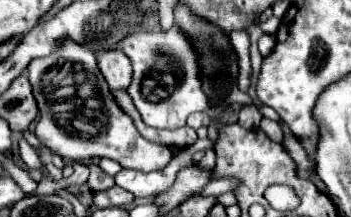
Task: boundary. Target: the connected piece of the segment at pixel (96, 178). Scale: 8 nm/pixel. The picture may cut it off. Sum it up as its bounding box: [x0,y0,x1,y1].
[88,163,114,191]

